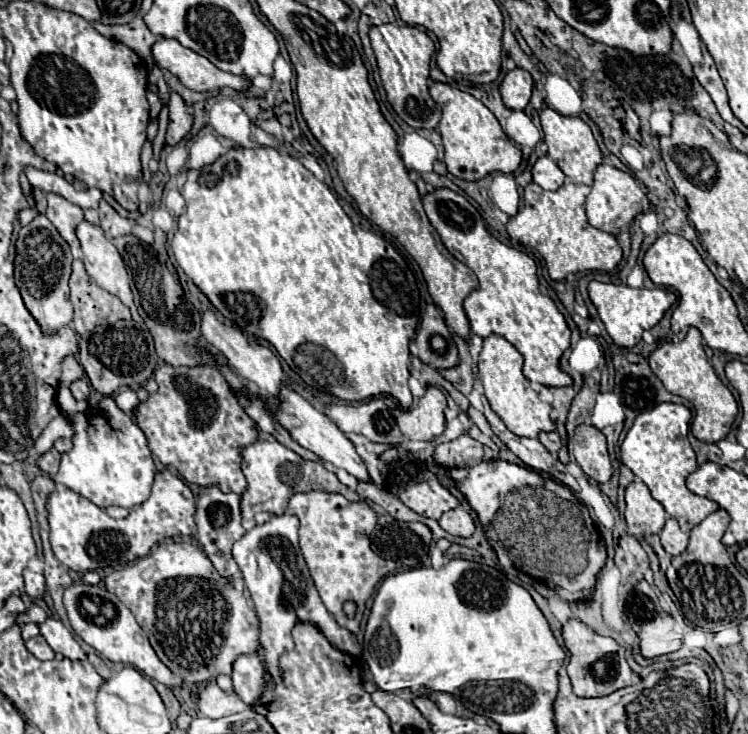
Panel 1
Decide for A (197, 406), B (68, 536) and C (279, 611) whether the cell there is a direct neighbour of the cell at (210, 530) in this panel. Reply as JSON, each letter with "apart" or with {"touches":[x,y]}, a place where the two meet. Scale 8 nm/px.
{"A":{"touches":[221,490]},"B":{"touches":[194,518]},"C":{"touches":[231,551]}}

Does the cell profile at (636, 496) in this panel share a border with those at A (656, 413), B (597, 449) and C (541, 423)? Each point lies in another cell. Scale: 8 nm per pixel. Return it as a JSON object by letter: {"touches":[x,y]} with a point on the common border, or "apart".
{"A":{"touches":[651,494]},"B":"apart","C":"apart"}

